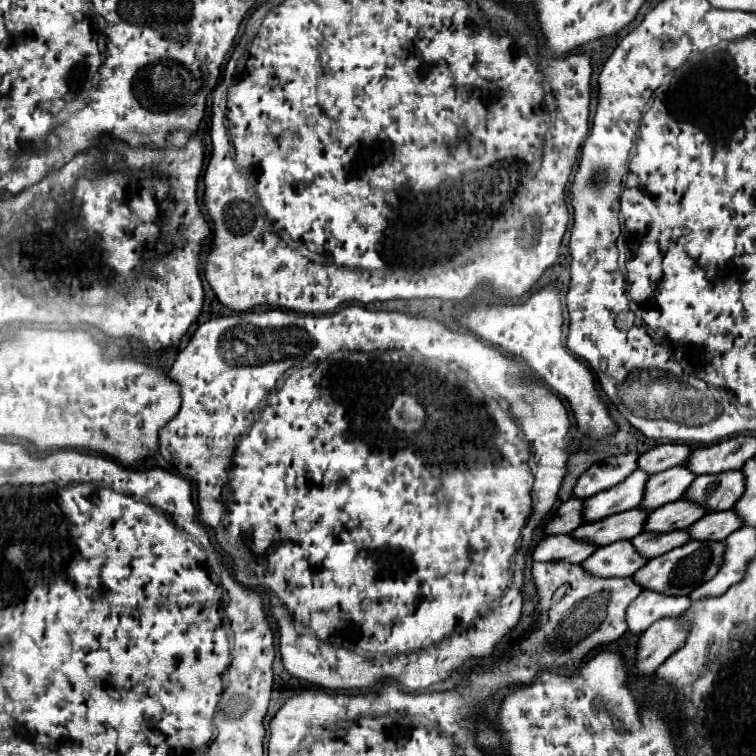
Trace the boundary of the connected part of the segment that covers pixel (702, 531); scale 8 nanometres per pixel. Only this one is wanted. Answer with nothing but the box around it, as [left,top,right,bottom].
[688,509,744,541]

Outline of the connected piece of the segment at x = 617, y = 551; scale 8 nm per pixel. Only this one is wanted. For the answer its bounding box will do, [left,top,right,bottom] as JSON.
[582,541,648,577]

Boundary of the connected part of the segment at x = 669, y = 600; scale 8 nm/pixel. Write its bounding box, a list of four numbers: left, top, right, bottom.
[628,589,692,633]

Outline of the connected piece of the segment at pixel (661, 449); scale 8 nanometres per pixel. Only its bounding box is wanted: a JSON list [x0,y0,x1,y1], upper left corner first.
[638,443,694,475]

